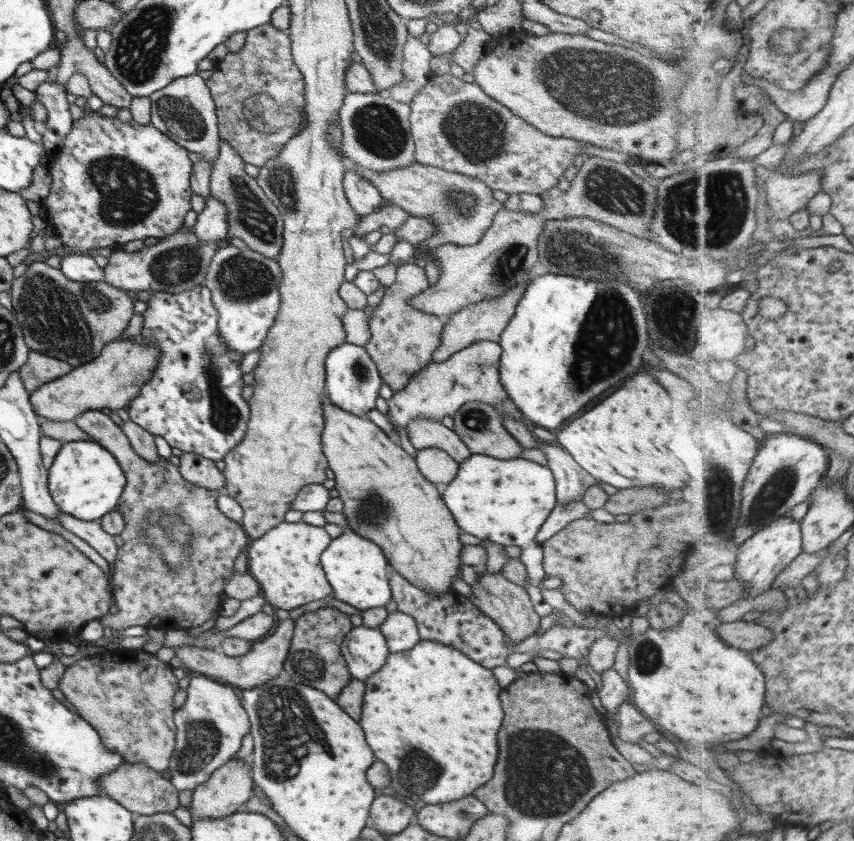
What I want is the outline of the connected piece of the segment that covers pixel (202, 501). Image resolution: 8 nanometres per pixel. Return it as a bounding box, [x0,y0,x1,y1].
[73,410,250,631]

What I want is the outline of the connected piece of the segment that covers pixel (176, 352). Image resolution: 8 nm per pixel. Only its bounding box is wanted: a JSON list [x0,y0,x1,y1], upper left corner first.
[126,284,250,462]

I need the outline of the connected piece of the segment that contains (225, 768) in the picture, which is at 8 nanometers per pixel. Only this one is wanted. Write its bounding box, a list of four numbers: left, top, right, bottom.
[189,758,252,821]

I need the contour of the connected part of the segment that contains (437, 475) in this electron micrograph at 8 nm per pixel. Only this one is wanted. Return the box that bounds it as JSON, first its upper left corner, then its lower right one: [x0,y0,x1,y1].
[415,448,458,487]

